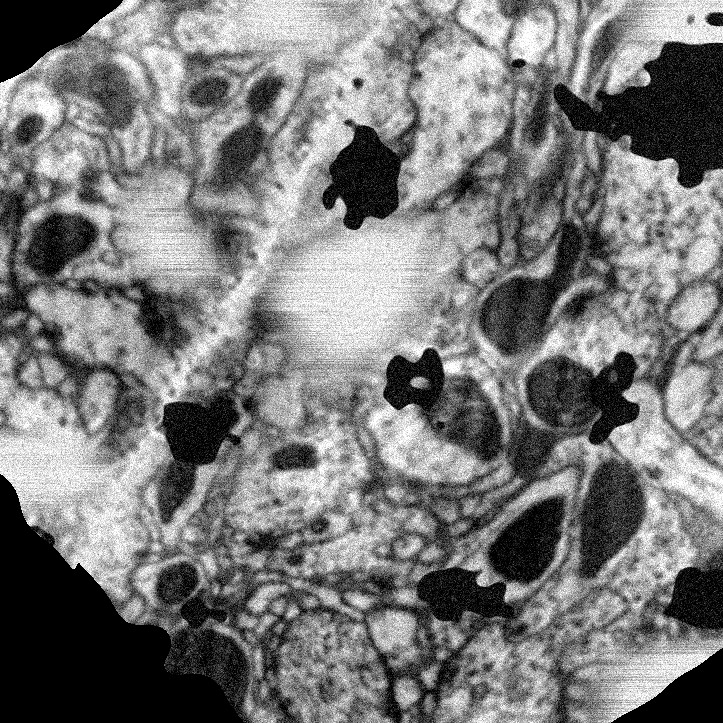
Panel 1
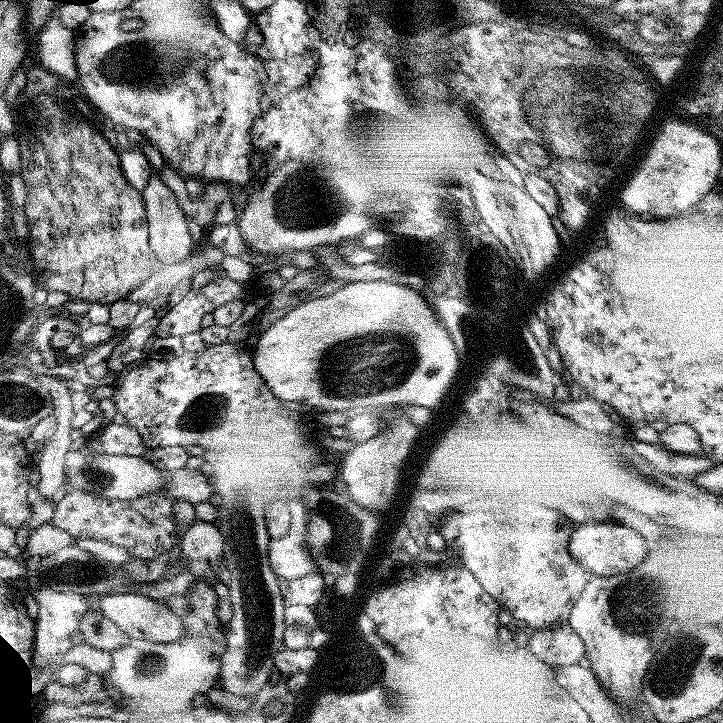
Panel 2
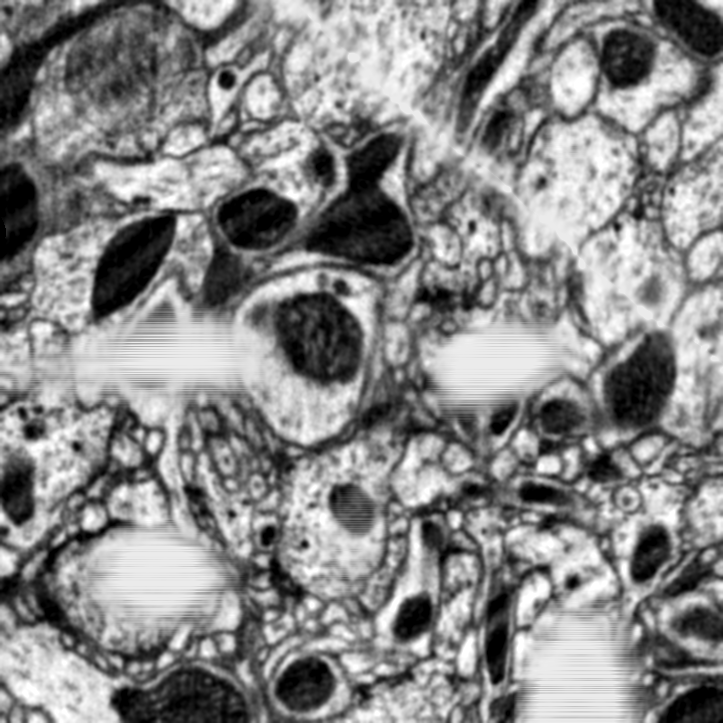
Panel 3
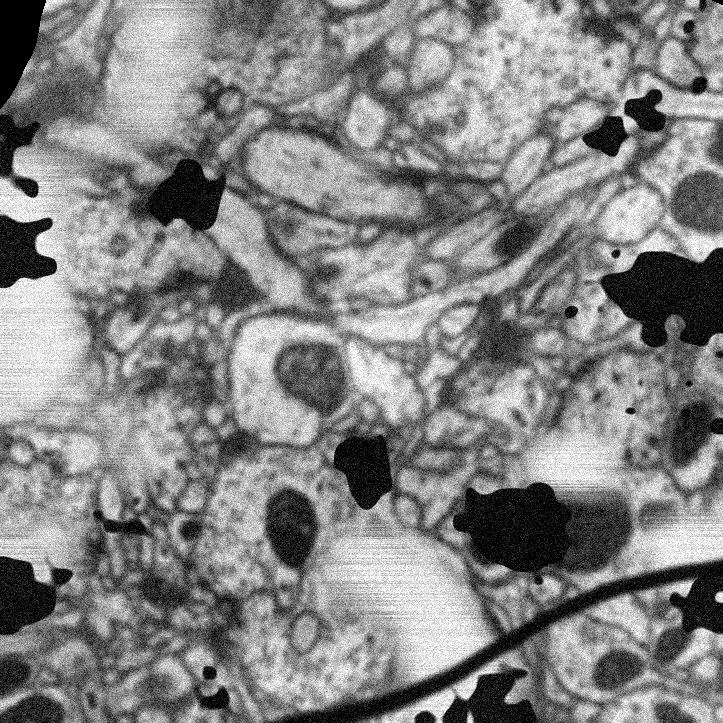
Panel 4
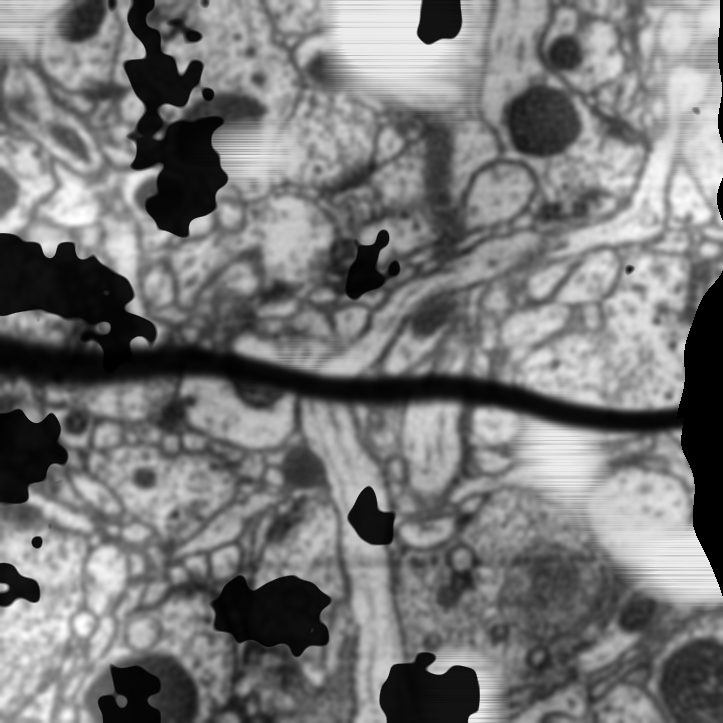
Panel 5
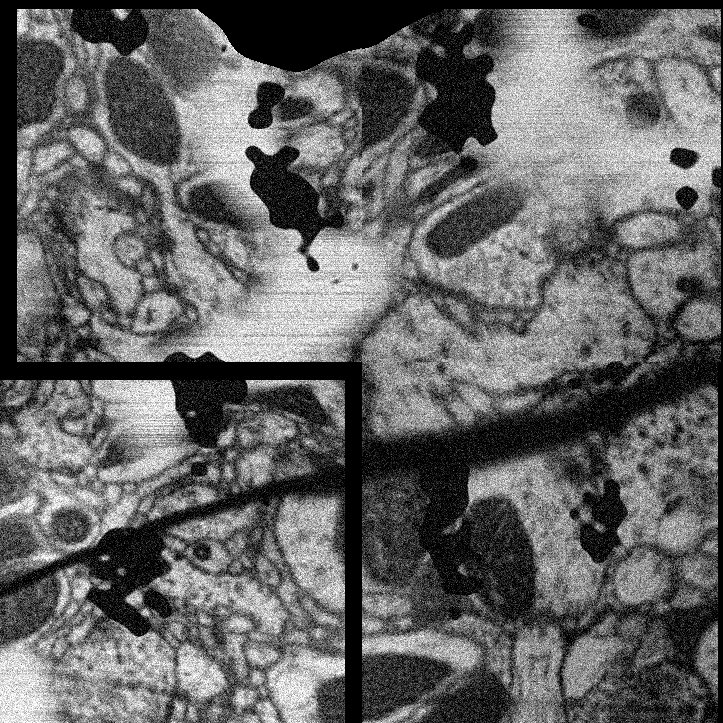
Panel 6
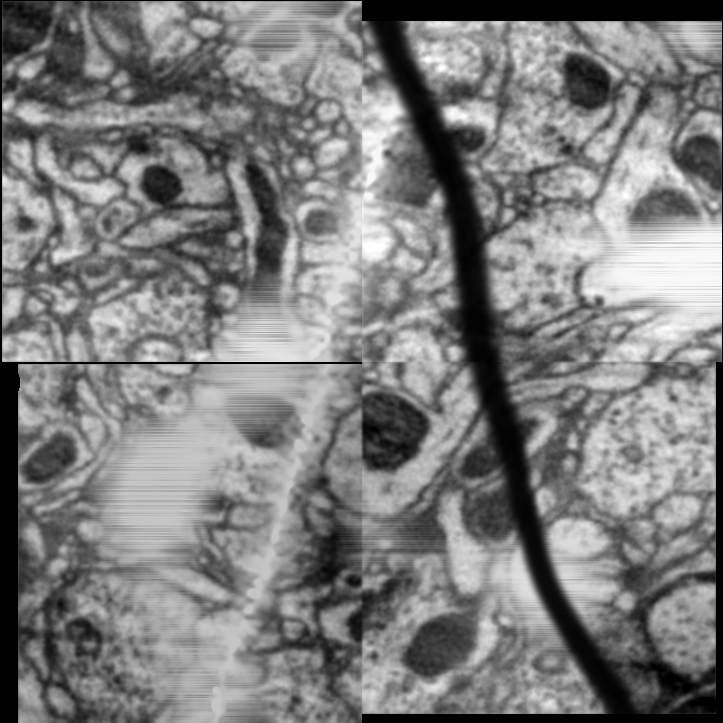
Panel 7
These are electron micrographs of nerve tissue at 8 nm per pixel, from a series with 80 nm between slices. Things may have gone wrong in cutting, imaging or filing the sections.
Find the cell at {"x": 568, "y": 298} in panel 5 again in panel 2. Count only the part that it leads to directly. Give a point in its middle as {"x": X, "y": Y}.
{"x": 681, "y": 438}

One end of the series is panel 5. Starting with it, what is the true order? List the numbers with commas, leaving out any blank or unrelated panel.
5, 4, 7, 2, 3, 1, 6

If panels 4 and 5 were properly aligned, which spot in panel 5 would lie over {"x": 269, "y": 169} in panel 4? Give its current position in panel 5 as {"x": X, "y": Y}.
{"x": 419, "y": 488}

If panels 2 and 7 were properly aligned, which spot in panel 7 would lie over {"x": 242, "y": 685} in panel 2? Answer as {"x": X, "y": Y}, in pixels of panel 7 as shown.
{"x": 252, "y": 171}

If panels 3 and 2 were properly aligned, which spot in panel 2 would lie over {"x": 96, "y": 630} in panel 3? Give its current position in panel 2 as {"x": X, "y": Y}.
{"x": 39, "y": 193}

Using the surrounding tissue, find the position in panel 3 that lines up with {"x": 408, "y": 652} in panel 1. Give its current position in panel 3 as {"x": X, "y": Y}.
{"x": 126, "y": 496}

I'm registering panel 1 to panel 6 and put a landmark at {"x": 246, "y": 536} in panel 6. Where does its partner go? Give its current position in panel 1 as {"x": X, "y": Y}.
{"x": 353, "y": 482}

